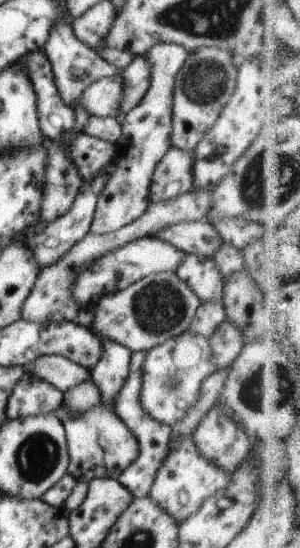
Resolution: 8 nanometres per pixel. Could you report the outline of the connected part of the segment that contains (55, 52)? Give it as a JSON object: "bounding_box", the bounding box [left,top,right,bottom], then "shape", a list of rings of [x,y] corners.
{"bounding_box":[42,17,122,109],"shape":[[[60,17],[56,19],[56,23],[52,25],[52,31],[50,31],[50,37],[46,41],[42,49],[43,53],[46,53],[46,57],[50,59],[54,74],[54,83],[56,89],[62,97],[62,101],[66,105],[70,105],[72,109],[75,109],[78,103],[78,99],[82,97],[82,93],[92,85],[93,81],[98,81],[103,77],[114,77],[118,73],[122,73],[121,69],[116,69],[113,65],[110,65],[105,59],[100,57],[100,54],[96,53],[95,49],[84,45],[72,31],[71,22],[66,21],[66,17]]]}

